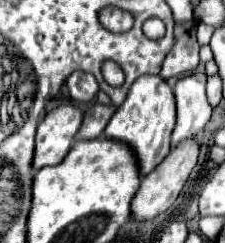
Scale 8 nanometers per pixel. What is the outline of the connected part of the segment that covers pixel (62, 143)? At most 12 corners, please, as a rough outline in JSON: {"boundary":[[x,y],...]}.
{"boundary":[[69,104],[37,126],[35,172],[65,158],[83,114]]}

